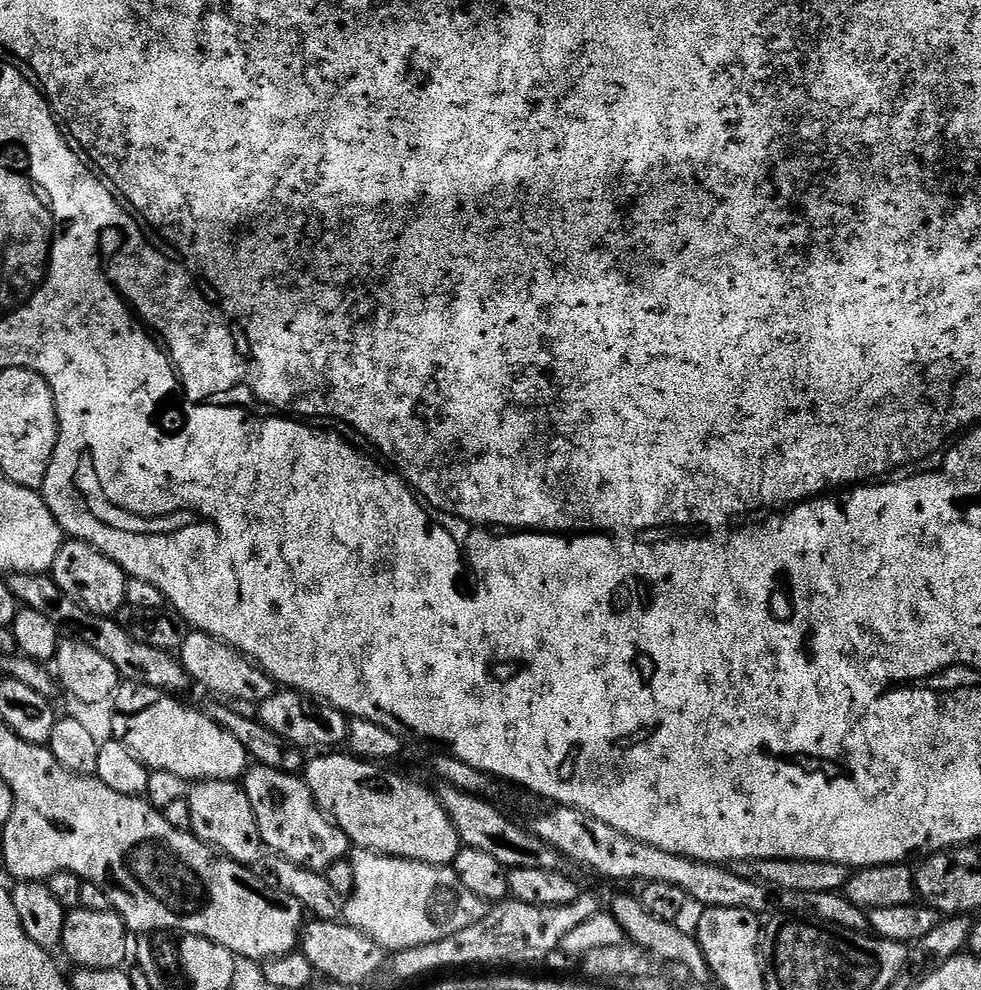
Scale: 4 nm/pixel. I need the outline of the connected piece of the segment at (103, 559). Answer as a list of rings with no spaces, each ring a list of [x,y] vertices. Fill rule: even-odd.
[[[65,539],[58,550],[58,558],[54,558],[51,578],[64,593],[74,598],[86,610],[99,616],[115,617],[116,613],[128,603],[127,584],[130,579],[127,572],[118,566],[118,562],[102,554],[94,546],[81,540]]]

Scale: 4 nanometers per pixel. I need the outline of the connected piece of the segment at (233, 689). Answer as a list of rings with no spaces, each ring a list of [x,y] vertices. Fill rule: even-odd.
[[[189,631],[186,642],[178,649],[178,655],[188,675],[197,685],[202,684],[206,688],[213,688],[214,691],[229,696],[229,698],[224,697],[229,701],[253,700],[253,702],[259,702],[270,698],[278,691],[276,681],[259,664],[249,660],[237,648],[215,640],[213,636],[208,636],[205,632]]]

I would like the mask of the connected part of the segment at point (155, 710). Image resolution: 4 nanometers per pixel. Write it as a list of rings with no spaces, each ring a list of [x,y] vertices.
[[[121,683],[114,697],[116,713],[112,716],[111,735],[121,740],[149,770],[170,770],[190,782],[197,780],[234,780],[239,781],[250,767],[248,751],[234,738],[234,734],[218,726],[203,711],[195,712],[183,704],[183,699],[164,692],[161,688],[151,688],[145,684]]]

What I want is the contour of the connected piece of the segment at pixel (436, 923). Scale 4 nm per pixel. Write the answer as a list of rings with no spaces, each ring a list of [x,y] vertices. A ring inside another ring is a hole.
[[[356,848],[350,859],[354,866],[354,891],[347,897],[343,919],[352,928],[365,932],[385,950],[400,952],[403,948],[422,946],[453,936],[466,926],[474,926],[474,922],[488,913],[489,905],[462,886],[462,878],[458,878],[455,867],[423,864],[417,860],[403,860],[400,856],[382,856],[368,848]]]

